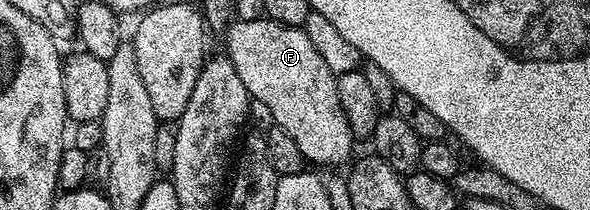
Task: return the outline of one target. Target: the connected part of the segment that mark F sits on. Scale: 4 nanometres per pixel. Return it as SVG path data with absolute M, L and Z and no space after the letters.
M265 16L249 19L250 30L230 30L226 34L225 57L230 59L236 76L248 88L251 99L274 117L273 125L288 132L307 163L338 166L351 161L356 139L340 108L338 79L316 52L309 33L300 26L285 26Z

